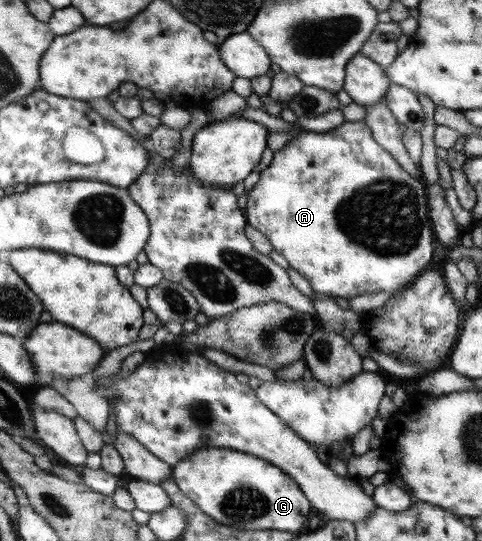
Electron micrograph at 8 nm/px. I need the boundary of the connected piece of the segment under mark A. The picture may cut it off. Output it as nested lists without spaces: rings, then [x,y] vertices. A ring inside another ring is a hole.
[[[363,120],[344,121],[329,132],[316,133],[302,131],[292,140],[285,143],[282,150],[273,152],[273,158],[269,166],[260,173],[260,178],[254,187],[248,191],[247,212],[248,224],[259,230],[270,242],[276,252],[279,252],[288,261],[289,267],[297,270],[303,278],[310,282],[311,288],[316,293],[327,298],[347,298],[377,291],[397,290],[409,287],[416,282],[418,274],[425,270],[432,258],[432,224],[428,220],[426,208],[426,184],[412,184],[414,177],[405,170],[402,165],[374,138],[371,127]]]

